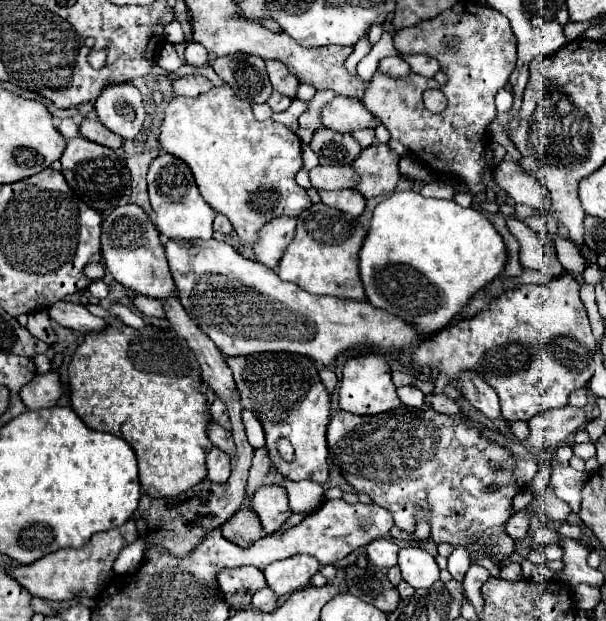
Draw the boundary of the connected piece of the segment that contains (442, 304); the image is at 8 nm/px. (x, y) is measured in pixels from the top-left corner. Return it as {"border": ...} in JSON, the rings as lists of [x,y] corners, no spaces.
{"border":[[[405,190],[377,204],[359,250],[359,276],[373,306],[415,324],[427,338],[447,326],[477,288],[499,276],[505,260],[503,238],[477,210]]]}

